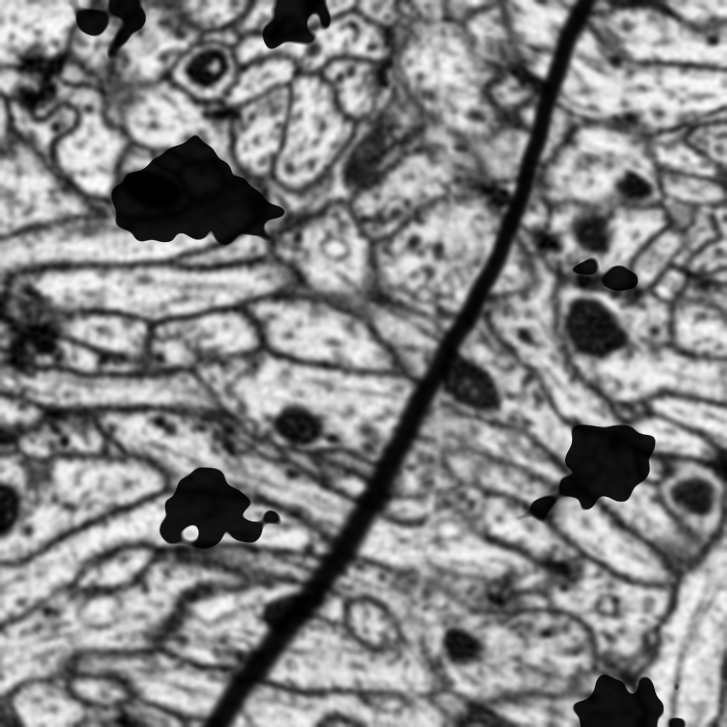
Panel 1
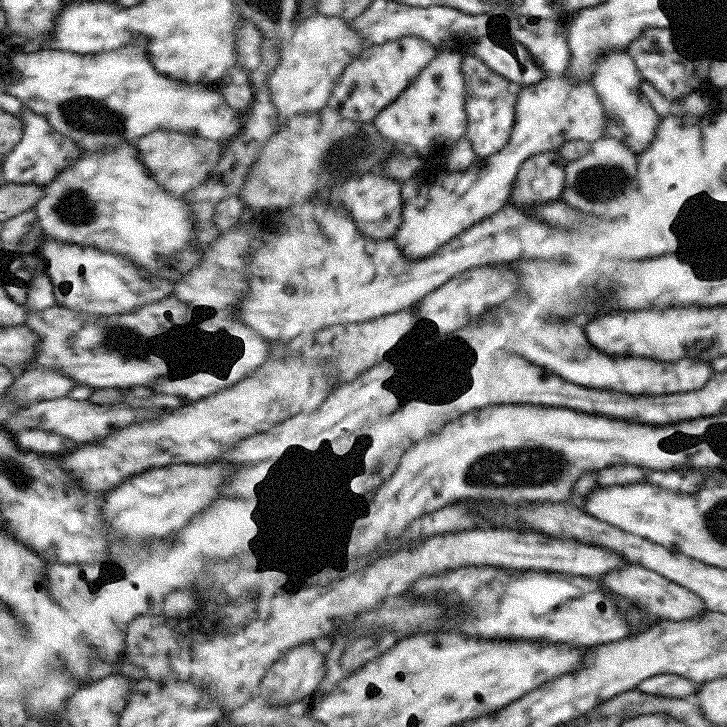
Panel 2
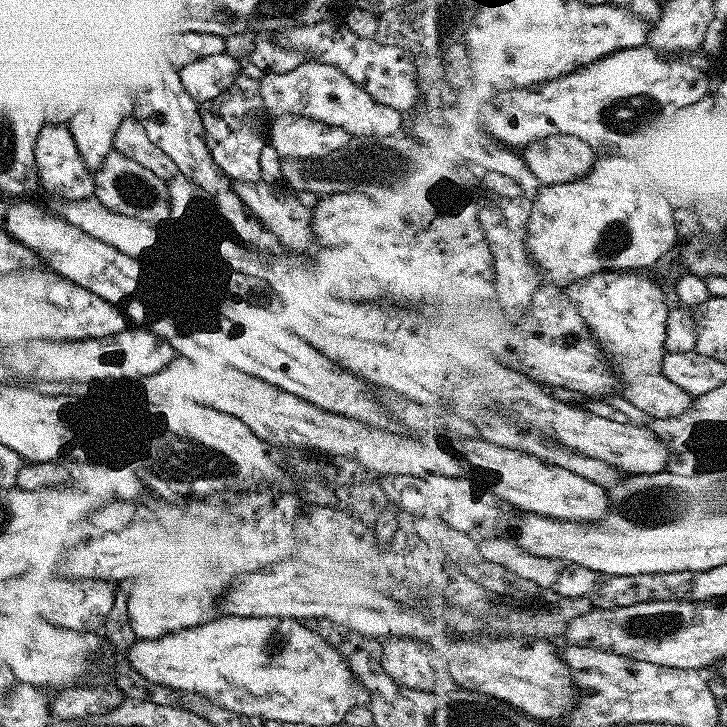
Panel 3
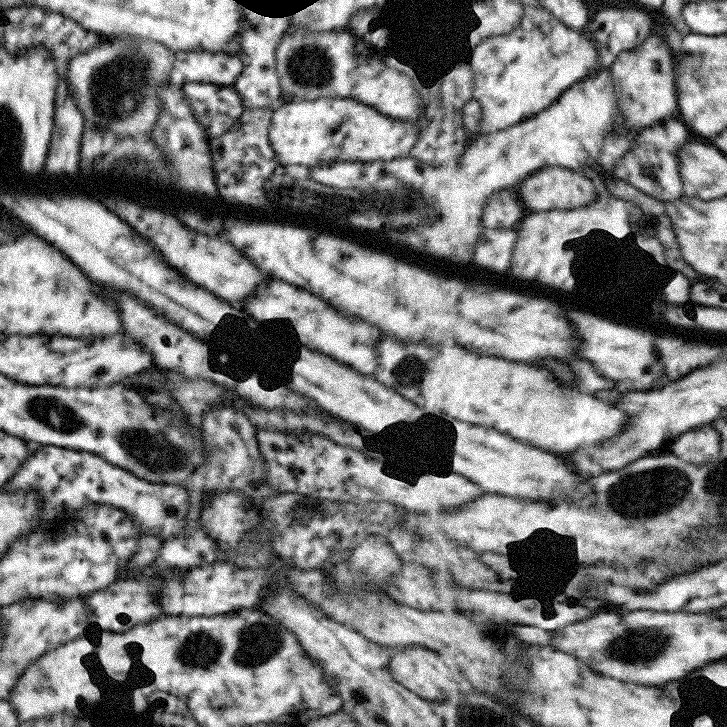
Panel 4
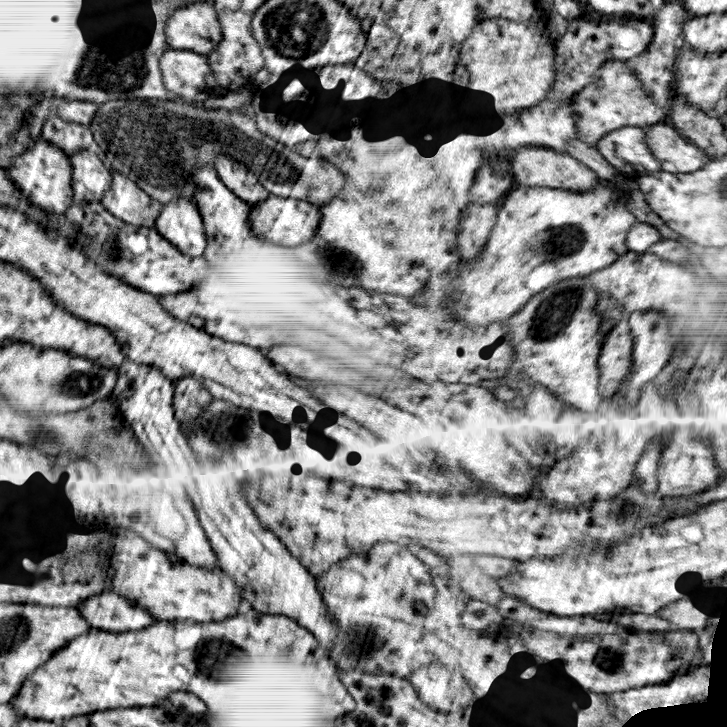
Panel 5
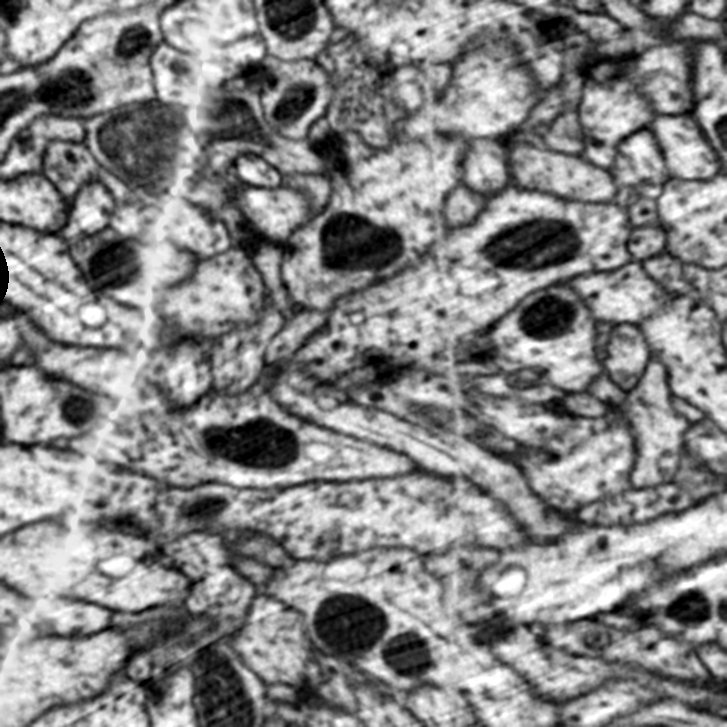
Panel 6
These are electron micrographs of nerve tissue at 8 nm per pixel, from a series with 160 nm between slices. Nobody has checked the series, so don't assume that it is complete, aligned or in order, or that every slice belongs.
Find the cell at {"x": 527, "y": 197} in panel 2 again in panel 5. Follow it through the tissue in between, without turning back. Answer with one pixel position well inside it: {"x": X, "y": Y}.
{"x": 180, "y": 223}

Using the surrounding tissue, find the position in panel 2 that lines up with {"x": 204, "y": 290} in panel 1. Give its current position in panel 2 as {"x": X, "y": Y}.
{"x": 534, "y": 277}

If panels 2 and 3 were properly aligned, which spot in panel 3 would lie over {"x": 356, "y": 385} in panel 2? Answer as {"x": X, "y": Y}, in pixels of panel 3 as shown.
{"x": 378, "y": 378}

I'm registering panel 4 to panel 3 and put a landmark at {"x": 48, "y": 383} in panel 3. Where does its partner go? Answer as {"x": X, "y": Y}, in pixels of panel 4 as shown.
{"x": 41, "y": 371}

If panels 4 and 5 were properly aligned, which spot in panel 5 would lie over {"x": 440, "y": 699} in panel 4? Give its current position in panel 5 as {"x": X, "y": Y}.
{"x": 444, "y": 696}

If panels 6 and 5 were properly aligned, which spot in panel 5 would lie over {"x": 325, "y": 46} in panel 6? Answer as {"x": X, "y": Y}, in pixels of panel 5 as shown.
{"x": 334, "y": 56}

